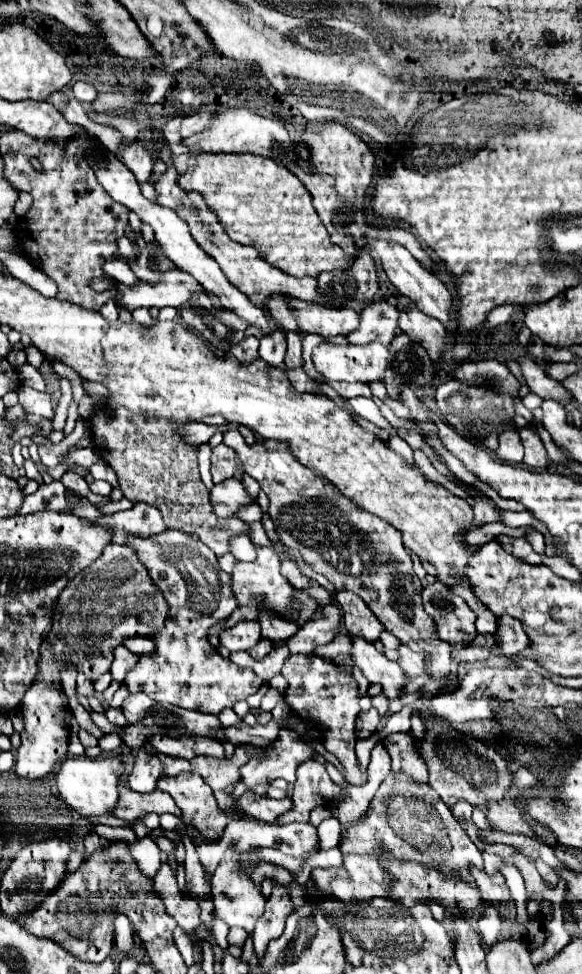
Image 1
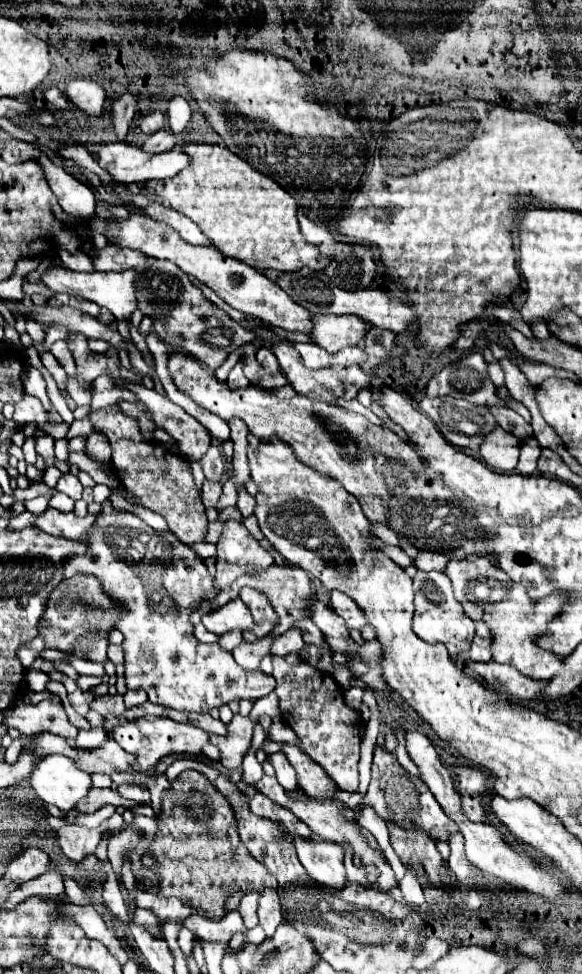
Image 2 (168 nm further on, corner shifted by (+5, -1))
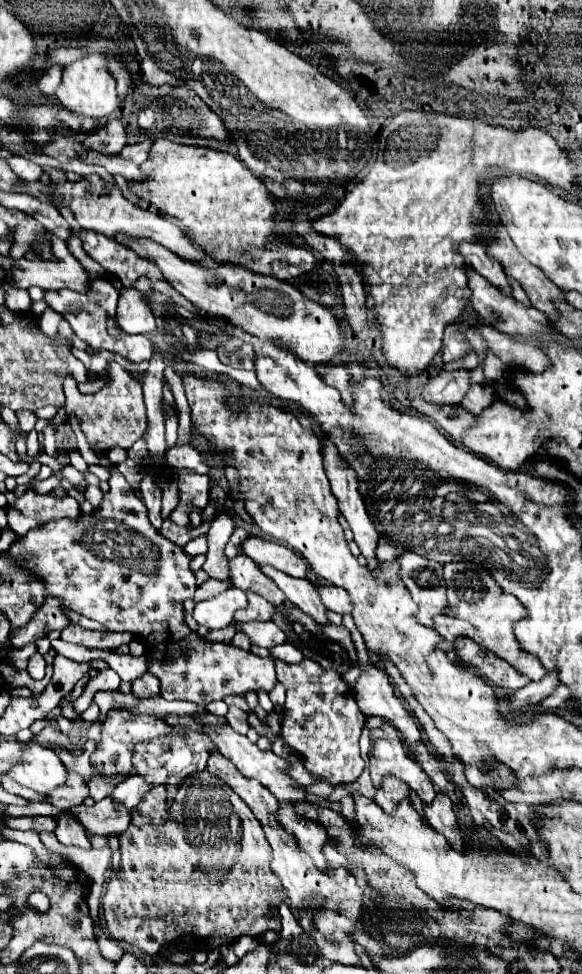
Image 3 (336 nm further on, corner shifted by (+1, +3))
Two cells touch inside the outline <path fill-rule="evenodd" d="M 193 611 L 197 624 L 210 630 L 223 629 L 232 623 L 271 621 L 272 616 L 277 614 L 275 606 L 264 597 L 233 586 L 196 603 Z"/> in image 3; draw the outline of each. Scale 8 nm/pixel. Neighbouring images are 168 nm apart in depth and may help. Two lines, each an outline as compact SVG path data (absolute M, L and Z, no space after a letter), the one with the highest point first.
M231 586L223 593L196 603L192 615L197 624L206 629L223 629L234 623L234 614L246 610L247 605L246 592Z
M246 592L248 605L246 610L239 610L234 614L234 623L247 623L250 621L271 621L277 614L275 606L272 606L264 597L257 593Z

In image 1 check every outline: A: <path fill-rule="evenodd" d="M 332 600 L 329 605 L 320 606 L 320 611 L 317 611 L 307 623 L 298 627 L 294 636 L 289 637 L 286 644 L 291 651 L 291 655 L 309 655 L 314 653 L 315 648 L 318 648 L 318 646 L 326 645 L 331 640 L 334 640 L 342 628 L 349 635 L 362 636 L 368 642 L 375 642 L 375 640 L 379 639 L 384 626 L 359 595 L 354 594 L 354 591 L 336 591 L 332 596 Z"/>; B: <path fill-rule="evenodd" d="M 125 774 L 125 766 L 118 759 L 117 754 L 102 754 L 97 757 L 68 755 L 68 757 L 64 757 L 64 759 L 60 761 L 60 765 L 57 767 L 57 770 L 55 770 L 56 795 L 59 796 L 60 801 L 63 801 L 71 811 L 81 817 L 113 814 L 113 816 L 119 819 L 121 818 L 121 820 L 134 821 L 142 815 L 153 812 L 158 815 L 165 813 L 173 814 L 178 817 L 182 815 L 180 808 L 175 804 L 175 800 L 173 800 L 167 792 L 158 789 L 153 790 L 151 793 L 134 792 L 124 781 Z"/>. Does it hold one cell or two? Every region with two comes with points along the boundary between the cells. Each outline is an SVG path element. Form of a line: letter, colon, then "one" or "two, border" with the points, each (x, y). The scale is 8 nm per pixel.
A: two, border (332, 601), (339, 607), (341, 625), (343, 627)
B: two, border (124, 781), (117, 788), (118, 799), (112, 809), (112, 813)

